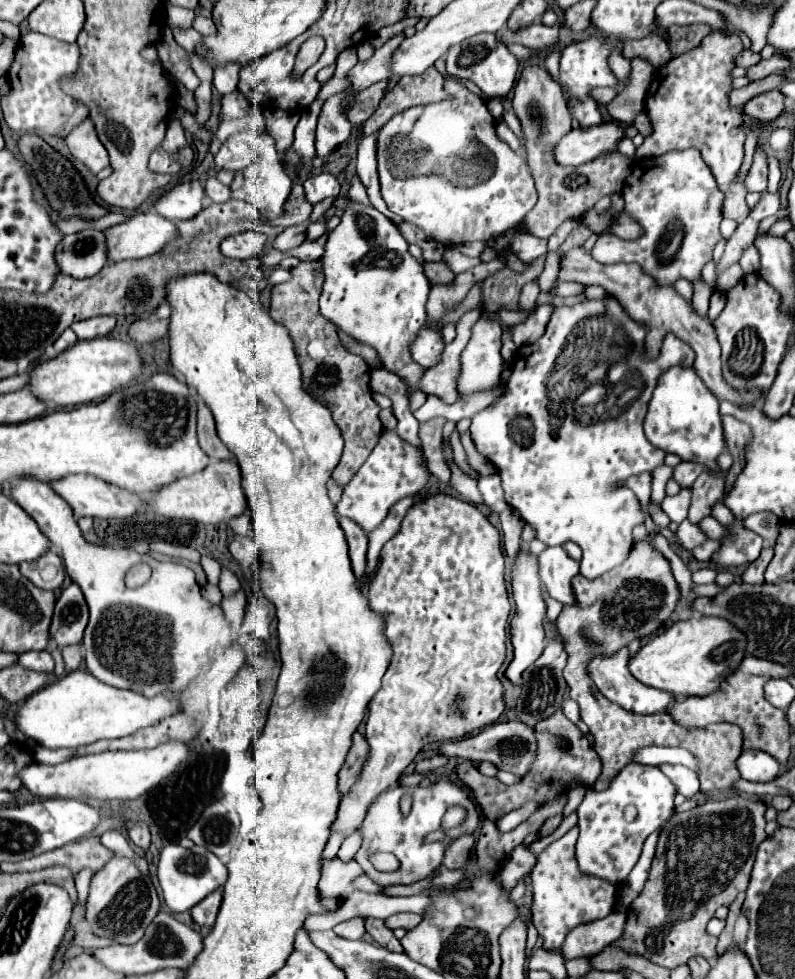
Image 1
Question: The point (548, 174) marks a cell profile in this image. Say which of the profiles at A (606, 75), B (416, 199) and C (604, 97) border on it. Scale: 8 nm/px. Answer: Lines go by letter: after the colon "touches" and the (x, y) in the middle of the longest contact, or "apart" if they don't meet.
A: touches (568, 108)
B: touches (535, 188)
C: apart

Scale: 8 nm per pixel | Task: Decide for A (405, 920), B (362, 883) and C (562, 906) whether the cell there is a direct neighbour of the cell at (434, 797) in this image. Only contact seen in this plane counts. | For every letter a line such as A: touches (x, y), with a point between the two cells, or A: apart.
A: apart
B: touches (373, 880)
C: apart

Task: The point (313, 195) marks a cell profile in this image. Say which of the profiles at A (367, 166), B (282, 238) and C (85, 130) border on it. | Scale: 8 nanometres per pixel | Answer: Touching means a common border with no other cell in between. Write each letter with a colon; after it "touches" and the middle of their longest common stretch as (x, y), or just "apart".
A: apart
B: apart
C: apart

